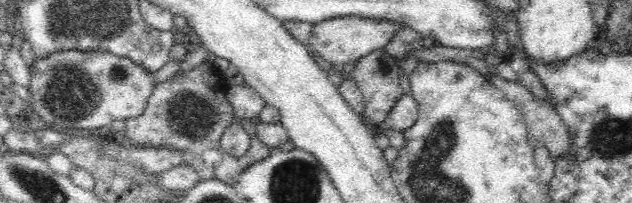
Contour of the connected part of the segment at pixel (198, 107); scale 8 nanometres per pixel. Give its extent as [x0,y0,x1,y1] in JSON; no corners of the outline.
[122,62,273,185]

